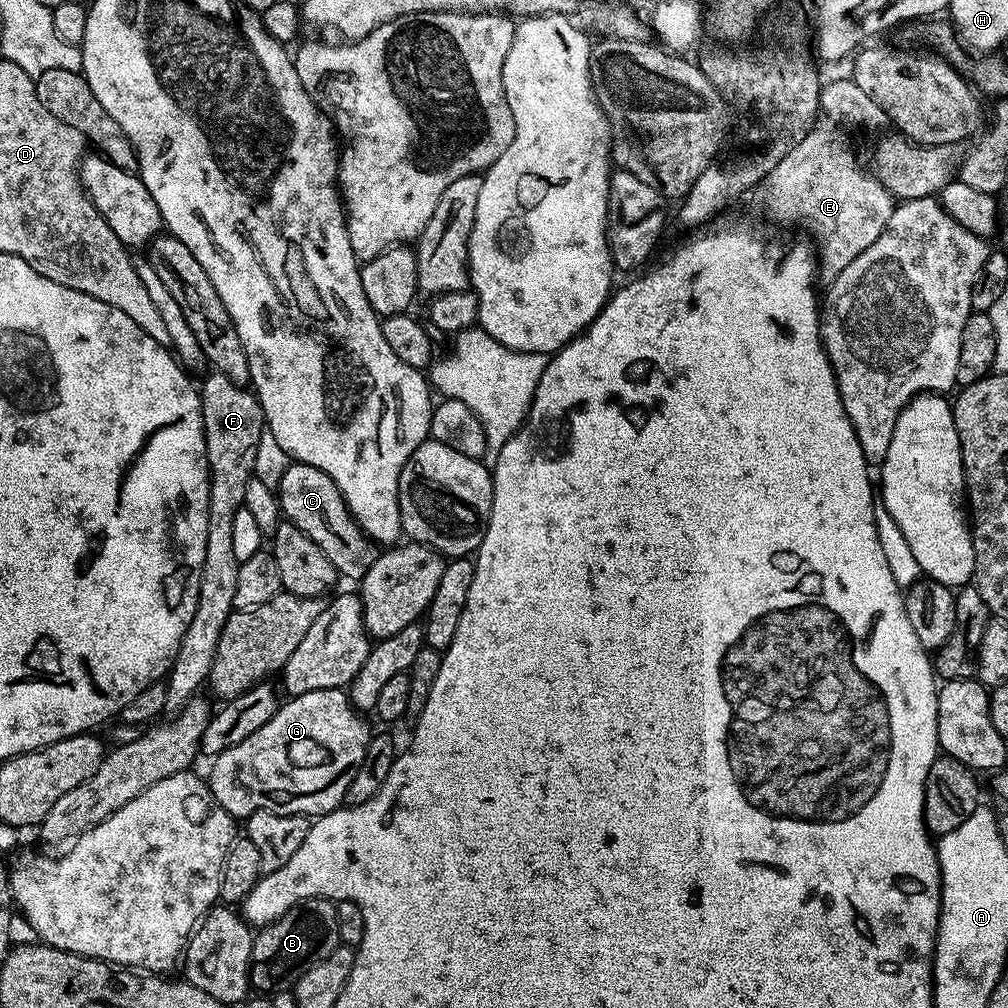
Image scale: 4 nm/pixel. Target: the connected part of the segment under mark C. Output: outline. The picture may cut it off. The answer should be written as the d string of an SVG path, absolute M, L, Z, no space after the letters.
M289 463L286 474L278 489L280 511L287 523L298 526L330 558L341 577L349 576L352 582L359 582L374 566L378 555L377 545L356 524L352 511L346 506L344 495L338 486L322 470L309 464Z

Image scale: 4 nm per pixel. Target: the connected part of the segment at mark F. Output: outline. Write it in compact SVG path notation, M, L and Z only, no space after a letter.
M213 371L211 375L205 375L204 385L201 383L198 388L210 477L206 562L194 618L180 639L180 649L172 659L172 667L168 669L166 677L168 693L164 707L172 714L182 711L189 700L199 693L196 691L200 684L202 688L207 681L222 626L226 626L226 618L234 611L232 603L240 569L240 561L234 558L234 514L244 507L246 486L254 478L254 454L258 450L258 438L266 428L260 402L245 385L235 384L221 372Z

